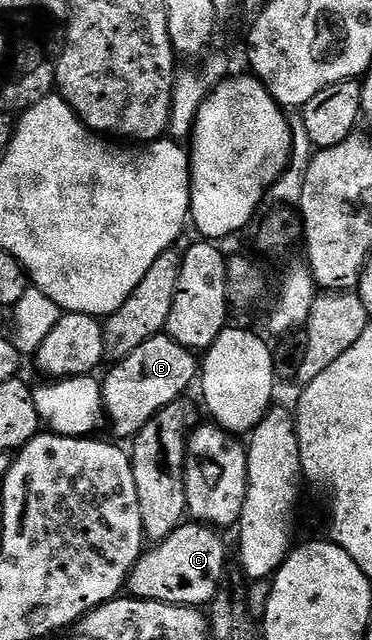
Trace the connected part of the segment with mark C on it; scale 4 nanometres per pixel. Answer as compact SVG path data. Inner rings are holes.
M195 521L181 523L170 537L149 546L141 554L128 575L127 590L137 599L173 603L179 607L203 608L211 604L226 579L224 543L220 535L221 532L211 525Z

